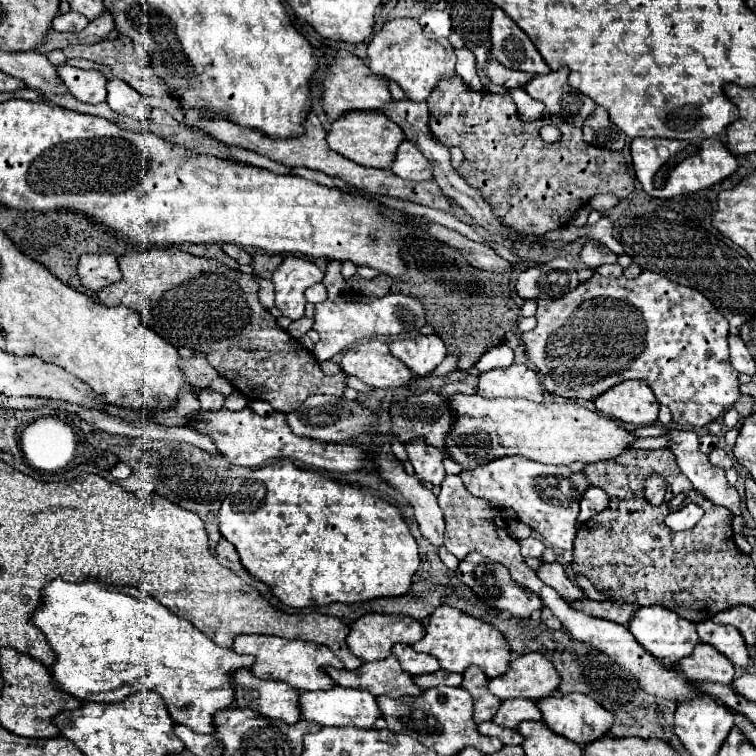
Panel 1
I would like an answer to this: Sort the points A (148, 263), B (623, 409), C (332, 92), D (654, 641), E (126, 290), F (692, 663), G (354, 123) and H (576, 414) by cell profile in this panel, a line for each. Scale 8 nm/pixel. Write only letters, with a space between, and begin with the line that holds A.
A E
B
C
D
F
G
H

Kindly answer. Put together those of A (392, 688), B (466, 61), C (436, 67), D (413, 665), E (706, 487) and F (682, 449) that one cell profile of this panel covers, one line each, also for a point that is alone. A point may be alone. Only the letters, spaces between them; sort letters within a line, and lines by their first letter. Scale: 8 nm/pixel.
A
B
C
D
E F

